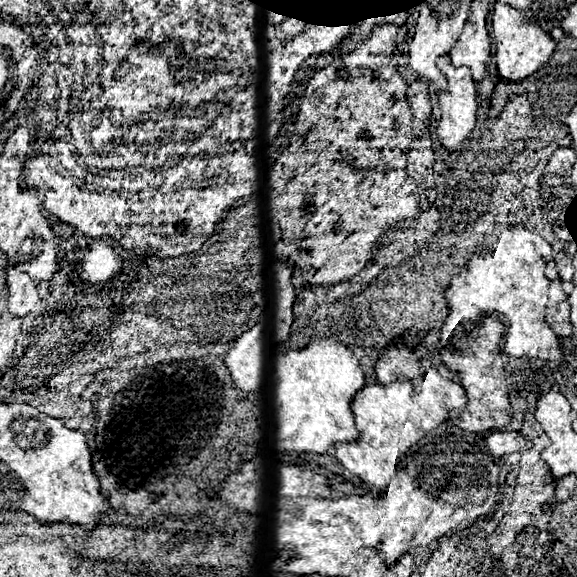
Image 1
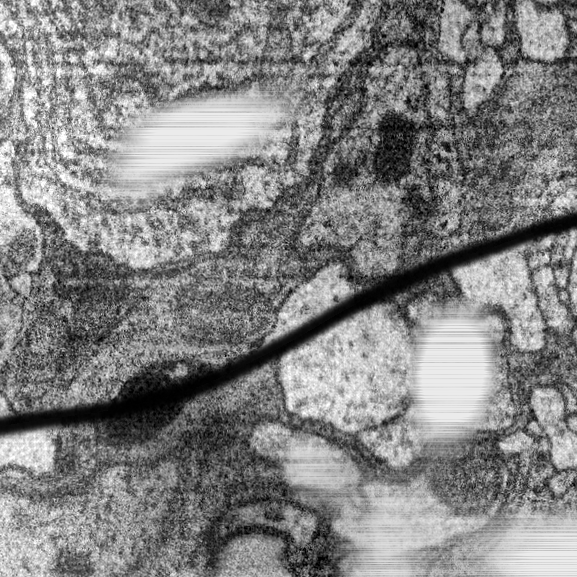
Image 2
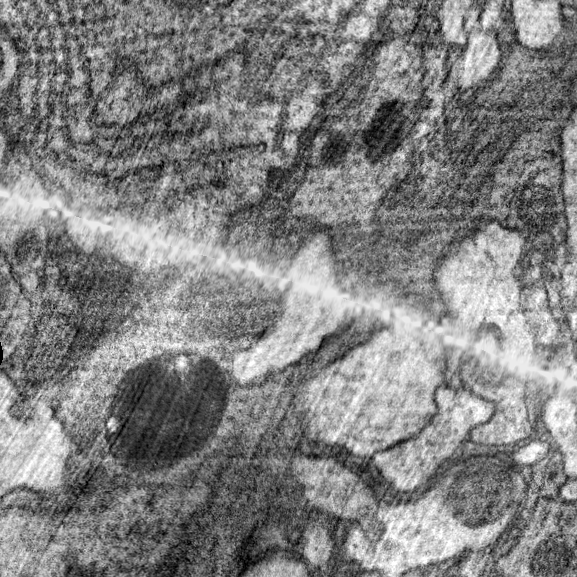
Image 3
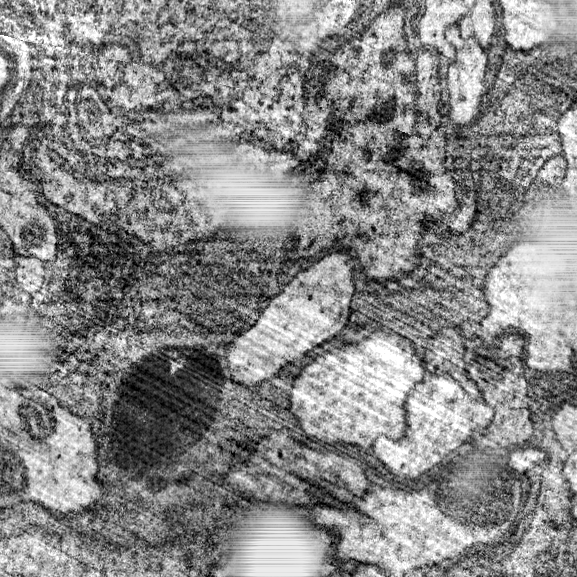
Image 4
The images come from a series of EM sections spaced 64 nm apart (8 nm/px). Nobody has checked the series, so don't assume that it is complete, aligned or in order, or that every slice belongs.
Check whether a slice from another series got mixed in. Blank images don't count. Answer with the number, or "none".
none

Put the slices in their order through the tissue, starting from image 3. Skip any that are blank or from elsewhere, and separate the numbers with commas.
3, 2, 4, 1

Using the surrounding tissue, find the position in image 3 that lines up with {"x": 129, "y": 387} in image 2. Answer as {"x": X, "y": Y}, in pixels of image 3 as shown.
{"x": 131, "y": 374}

